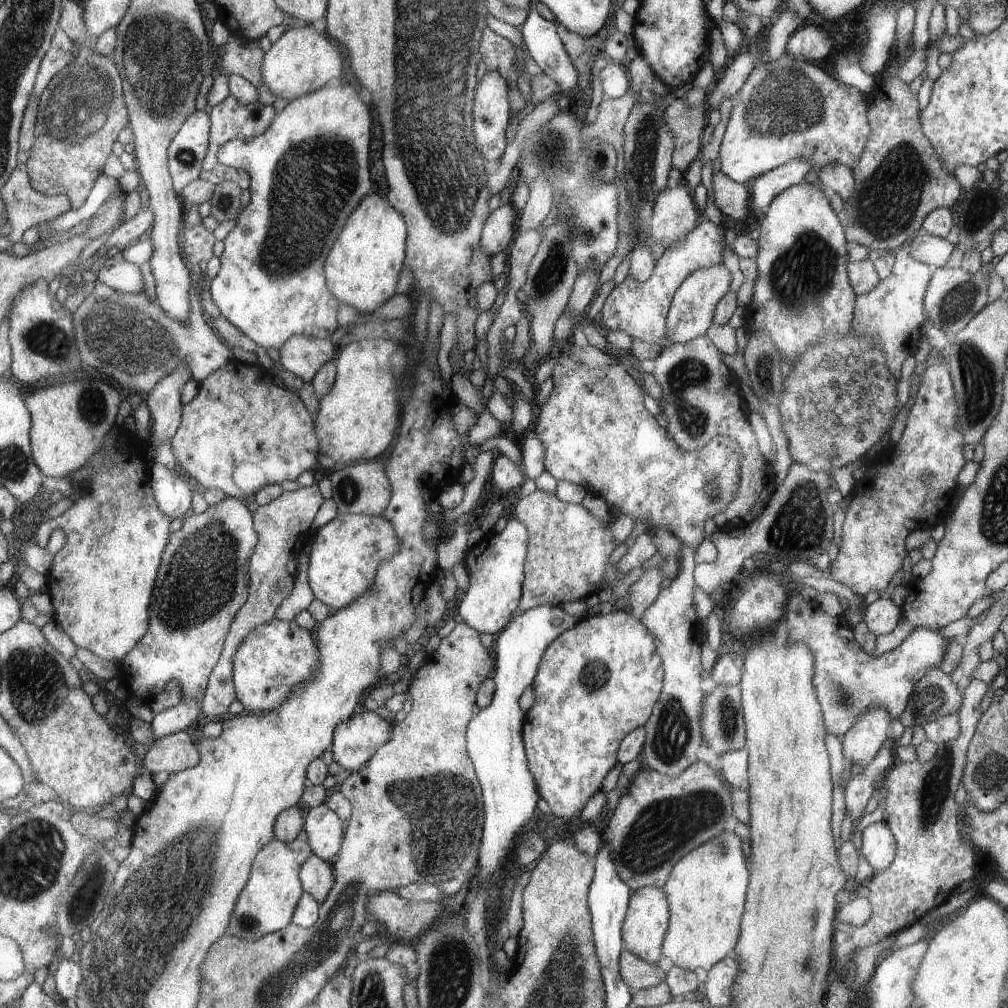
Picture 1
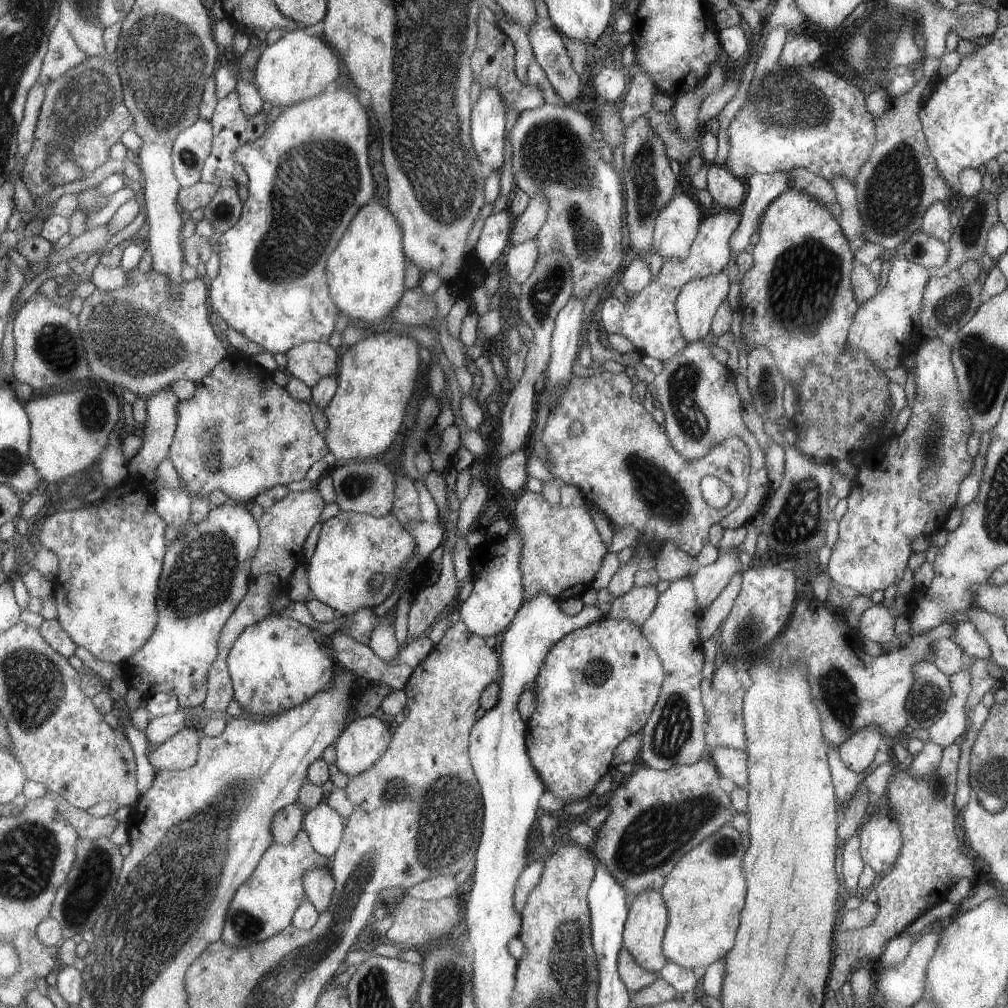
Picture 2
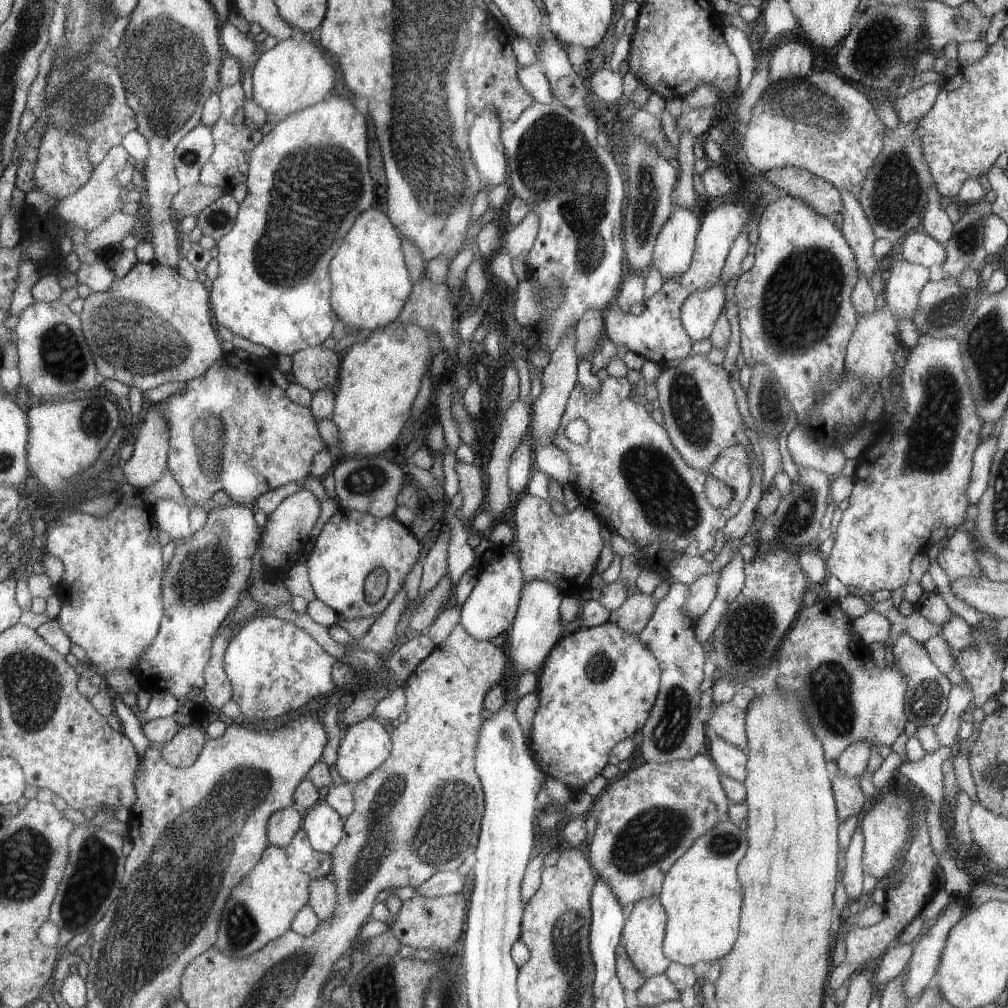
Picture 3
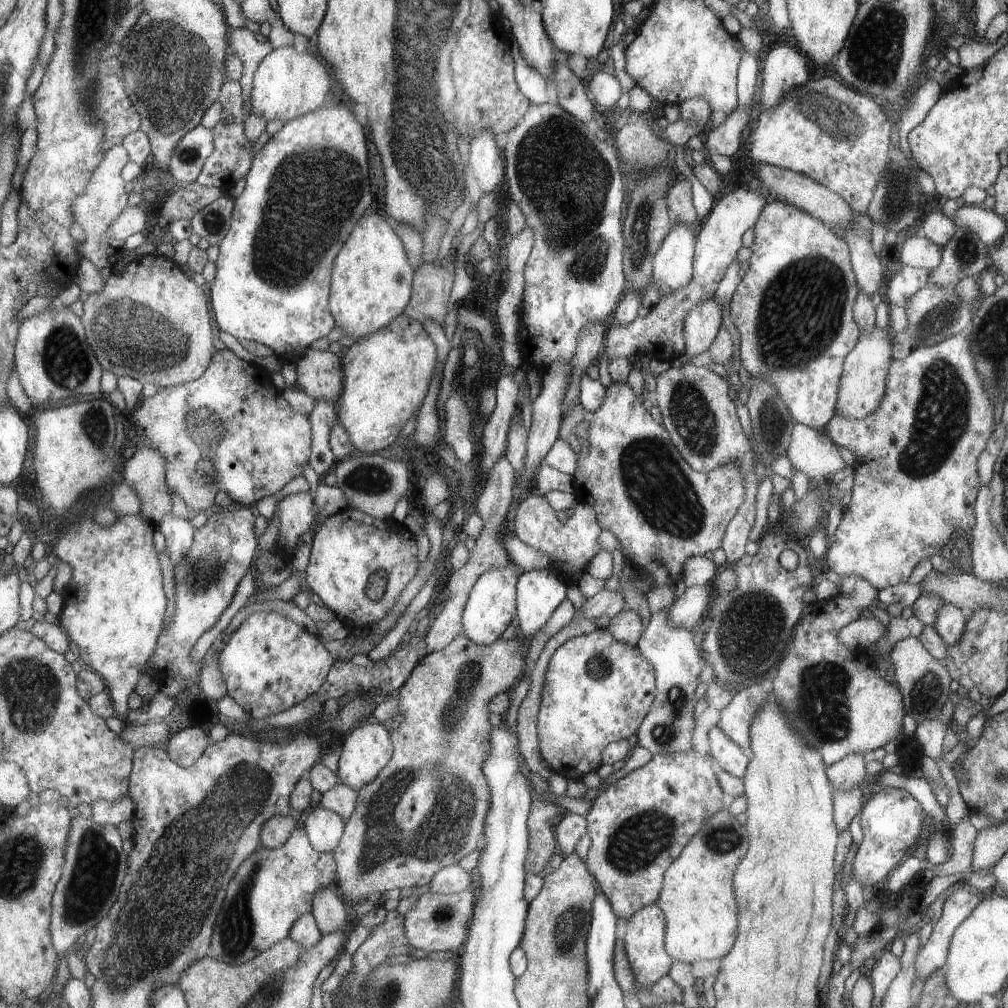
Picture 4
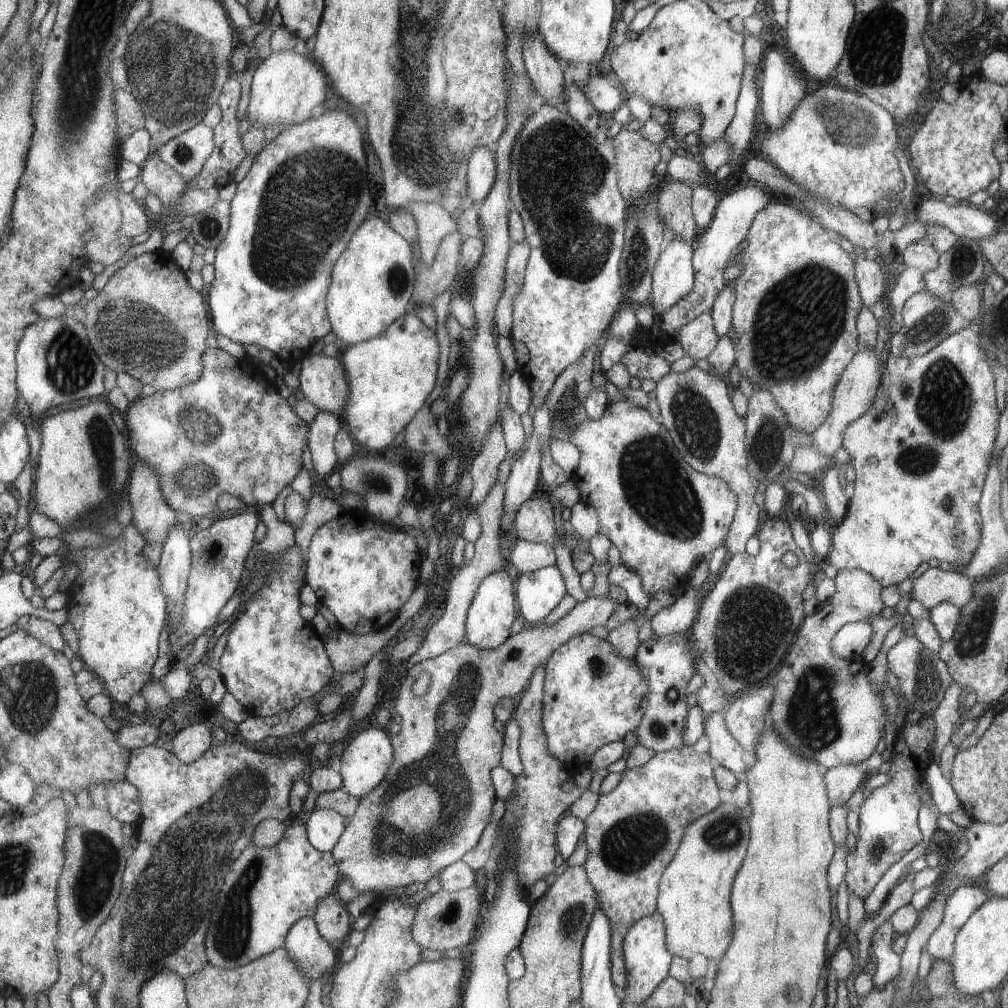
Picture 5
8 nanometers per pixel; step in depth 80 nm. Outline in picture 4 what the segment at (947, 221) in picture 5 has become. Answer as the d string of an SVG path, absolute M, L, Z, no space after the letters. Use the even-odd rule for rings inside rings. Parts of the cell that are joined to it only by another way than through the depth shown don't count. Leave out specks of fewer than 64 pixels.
M960 205L950 221L954 228L966 229L979 237L985 246L998 243L1005 235L1005 221L992 211L987 211L981 205Z

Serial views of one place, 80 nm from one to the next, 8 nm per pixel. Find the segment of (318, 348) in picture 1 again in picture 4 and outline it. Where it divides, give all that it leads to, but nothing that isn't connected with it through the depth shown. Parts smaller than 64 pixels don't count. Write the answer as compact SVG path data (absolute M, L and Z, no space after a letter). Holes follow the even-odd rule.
M307 349L297 362L297 385L317 401L337 403L345 384L344 361L328 351Z

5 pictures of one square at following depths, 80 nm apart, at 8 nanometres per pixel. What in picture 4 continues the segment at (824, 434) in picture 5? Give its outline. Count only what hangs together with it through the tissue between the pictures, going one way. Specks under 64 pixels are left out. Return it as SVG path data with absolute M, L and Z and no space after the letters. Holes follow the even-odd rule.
M875 325L866 333L860 332L856 345L846 354L842 365L842 376L838 382L838 396L834 414L846 419L860 419L878 408L886 388L887 369L890 368L891 330L878 330Z

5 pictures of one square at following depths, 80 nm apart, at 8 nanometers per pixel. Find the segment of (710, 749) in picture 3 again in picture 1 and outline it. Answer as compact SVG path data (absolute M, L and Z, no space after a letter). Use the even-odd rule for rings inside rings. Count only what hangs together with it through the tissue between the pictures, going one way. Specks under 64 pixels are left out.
M745 748L721 753L717 756L721 763L720 773L733 789L749 790L749 752Z

